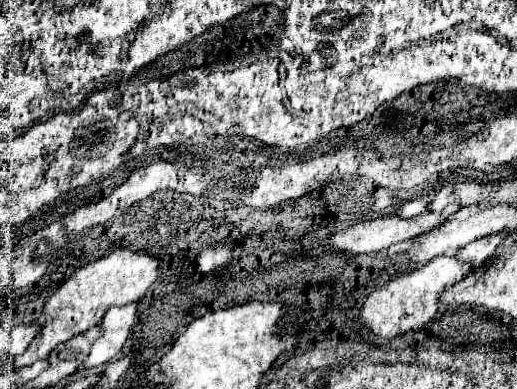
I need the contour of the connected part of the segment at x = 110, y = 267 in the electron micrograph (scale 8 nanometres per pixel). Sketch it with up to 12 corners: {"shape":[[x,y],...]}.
{"shape":[[117,250],[79,268],[43,306],[25,362],[143,298],[157,258]]}

